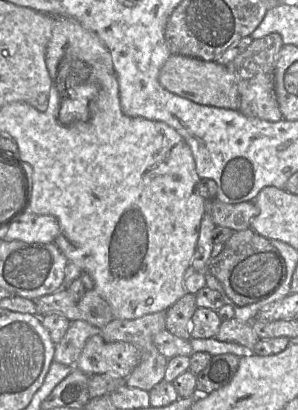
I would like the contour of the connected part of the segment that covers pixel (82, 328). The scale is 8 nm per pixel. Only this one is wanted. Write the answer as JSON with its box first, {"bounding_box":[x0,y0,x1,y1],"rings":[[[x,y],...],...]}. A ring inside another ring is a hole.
{"bounding_box":[53,321,97,366],"rings":[[[85,321],[70,322],[63,338],[55,344],[53,361],[75,366],[86,341],[95,331],[97,329]]]}

